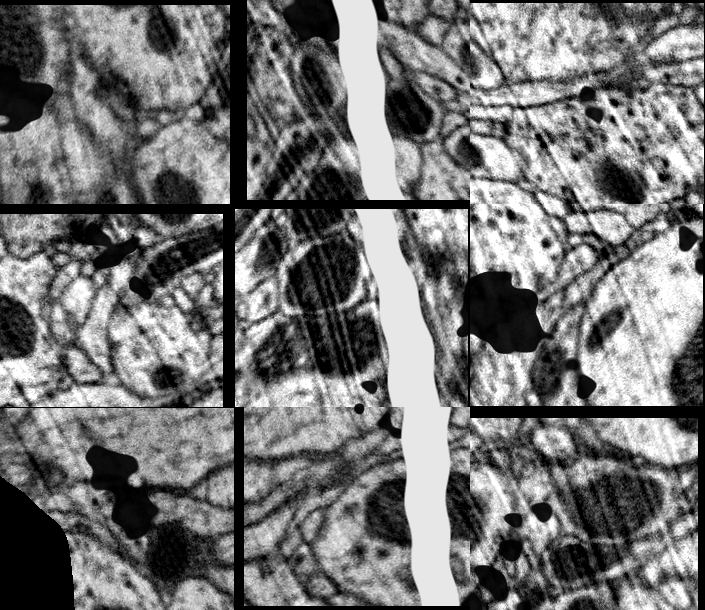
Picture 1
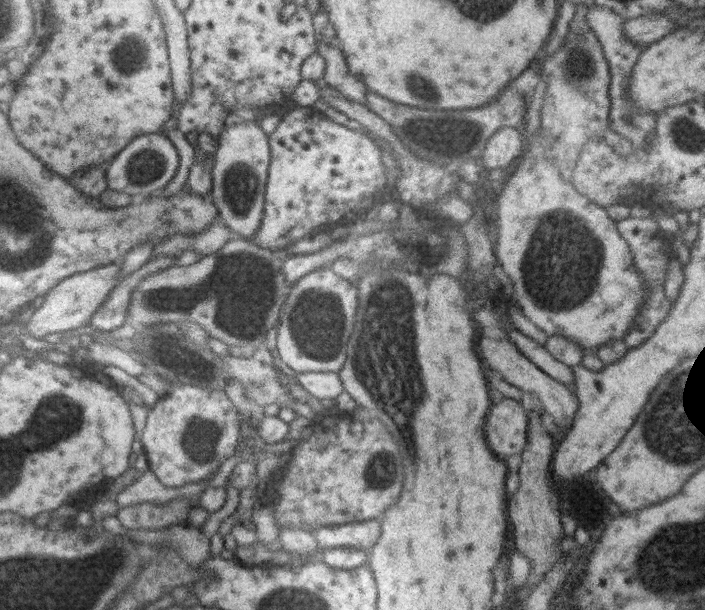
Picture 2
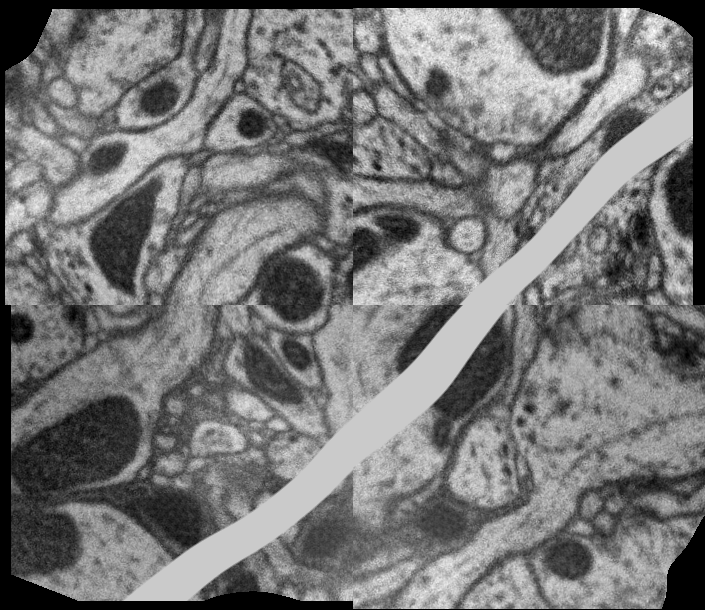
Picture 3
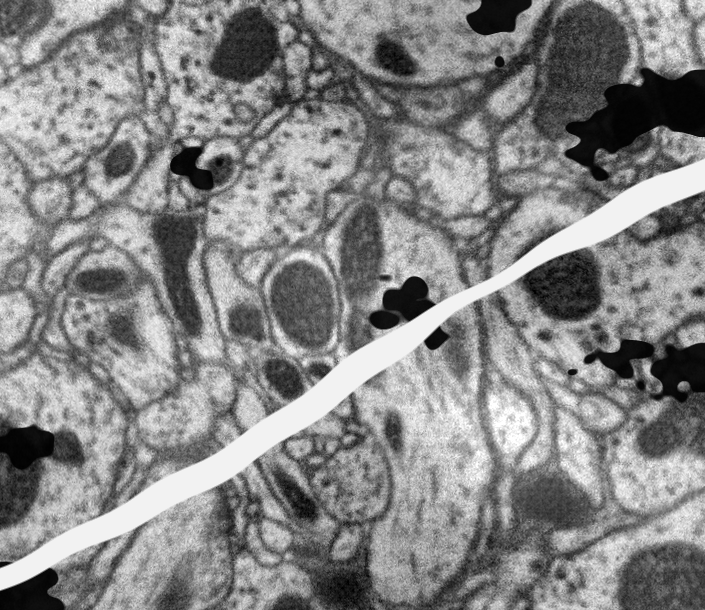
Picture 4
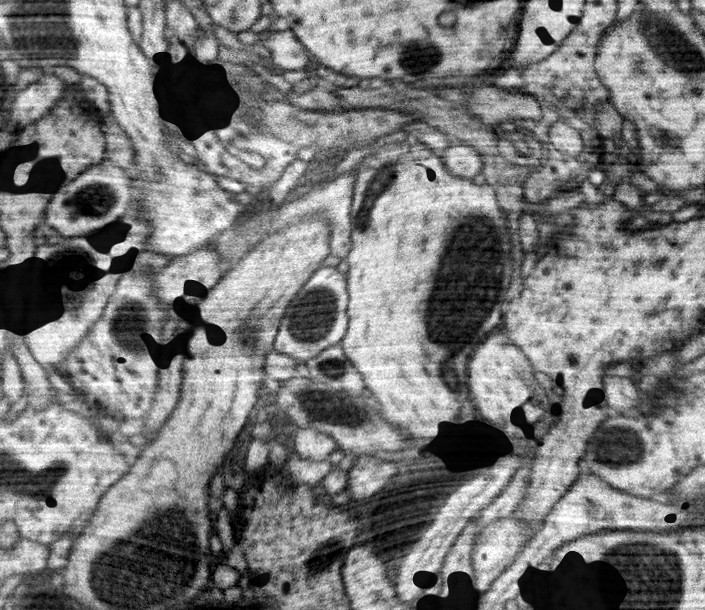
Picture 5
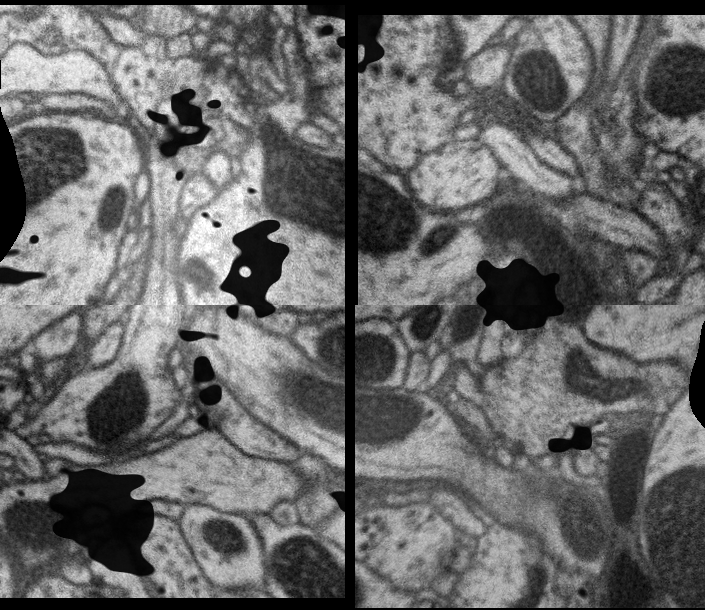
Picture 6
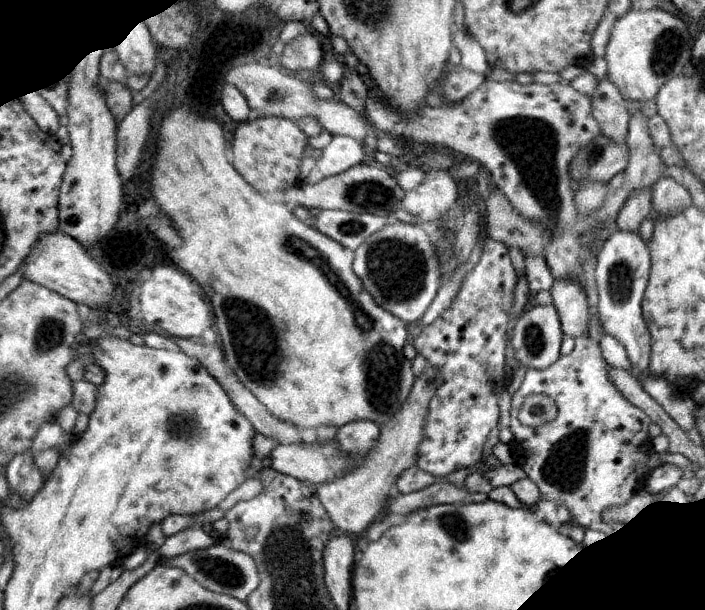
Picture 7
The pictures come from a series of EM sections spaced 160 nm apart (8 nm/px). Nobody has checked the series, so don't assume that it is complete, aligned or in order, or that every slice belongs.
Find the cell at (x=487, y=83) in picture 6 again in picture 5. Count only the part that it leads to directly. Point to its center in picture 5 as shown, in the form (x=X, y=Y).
(x=620, y=393)

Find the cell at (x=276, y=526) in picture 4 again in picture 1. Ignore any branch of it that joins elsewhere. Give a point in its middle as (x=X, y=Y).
(x=76, y=300)

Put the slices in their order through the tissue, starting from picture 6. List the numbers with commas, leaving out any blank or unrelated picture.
6, 5, 3, 7, 4, 1, 2

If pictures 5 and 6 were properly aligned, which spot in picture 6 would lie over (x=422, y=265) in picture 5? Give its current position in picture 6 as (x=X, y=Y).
(x=320, y=246)

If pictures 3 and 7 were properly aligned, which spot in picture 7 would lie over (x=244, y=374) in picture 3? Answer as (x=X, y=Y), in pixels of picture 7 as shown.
(x=360, y=176)

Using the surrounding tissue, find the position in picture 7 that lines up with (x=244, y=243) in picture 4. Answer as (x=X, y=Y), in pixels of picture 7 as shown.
(x=469, y=282)

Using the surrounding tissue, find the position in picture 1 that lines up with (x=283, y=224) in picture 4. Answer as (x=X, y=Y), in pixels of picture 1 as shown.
(x=421, y=223)

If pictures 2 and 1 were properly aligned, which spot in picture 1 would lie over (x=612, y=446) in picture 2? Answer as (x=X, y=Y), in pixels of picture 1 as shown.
(x=219, y=597)

